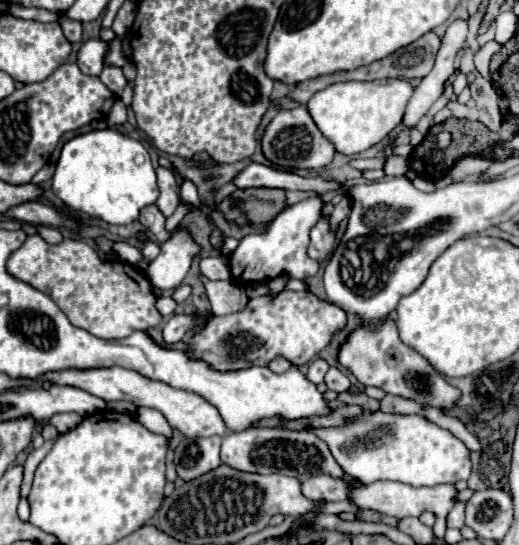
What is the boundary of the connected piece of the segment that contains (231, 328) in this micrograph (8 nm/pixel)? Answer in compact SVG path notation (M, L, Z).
M285 290L277 300L261 300L261 296L251 298L249 304L229 316L213 316L201 332L193 336L191 342L191 356L201 356L201 360L213 364L217 370L229 370L229 368L249 368L249 364L269 364L273 356L285 356L291 364L303 366L311 362L331 340L337 332L341 332L347 326L347 314L325 300L319 300L311 292L291 292Z

